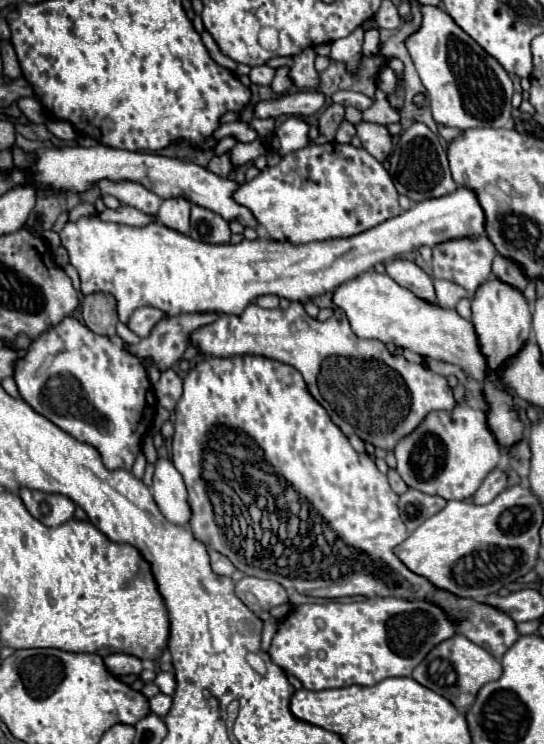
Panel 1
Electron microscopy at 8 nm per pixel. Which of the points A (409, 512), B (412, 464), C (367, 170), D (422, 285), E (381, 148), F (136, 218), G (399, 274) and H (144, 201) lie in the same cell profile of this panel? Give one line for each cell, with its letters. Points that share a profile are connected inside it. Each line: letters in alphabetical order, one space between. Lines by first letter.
A
B
C
D G
E
F
H

